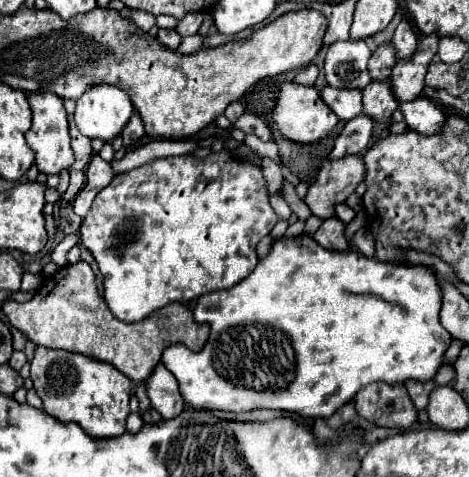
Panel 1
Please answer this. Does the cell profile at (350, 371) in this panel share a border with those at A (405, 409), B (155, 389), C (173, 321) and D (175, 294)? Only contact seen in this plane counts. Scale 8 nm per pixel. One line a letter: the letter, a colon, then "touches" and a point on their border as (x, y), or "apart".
A: touches (376, 381)
B: touches (176, 381)
C: touches (184, 343)
D: touches (233, 285)

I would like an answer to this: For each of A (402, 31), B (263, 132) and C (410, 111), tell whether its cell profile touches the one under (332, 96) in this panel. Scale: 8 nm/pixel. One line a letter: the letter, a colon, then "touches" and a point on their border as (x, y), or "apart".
A: apart
B: apart
C: apart

